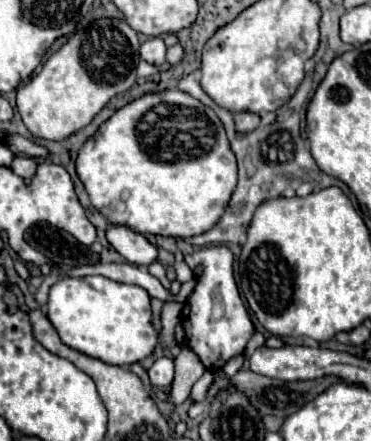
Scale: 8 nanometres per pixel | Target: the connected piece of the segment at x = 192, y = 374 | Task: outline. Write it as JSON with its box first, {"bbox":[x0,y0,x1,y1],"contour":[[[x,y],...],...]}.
{"bbox":[157,348,205,404],"contour":[[[183,348],[181,354],[175,358],[175,378],[171,382],[171,390],[159,390],[157,398],[171,404],[183,404],[189,398],[191,386],[203,376],[203,372],[205,366],[201,364],[201,360],[189,348]]]}

